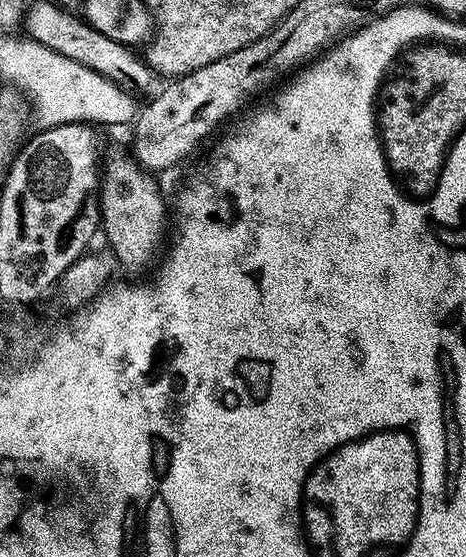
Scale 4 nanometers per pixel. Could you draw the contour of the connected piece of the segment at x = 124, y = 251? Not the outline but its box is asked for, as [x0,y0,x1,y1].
[100,154,168,277]

